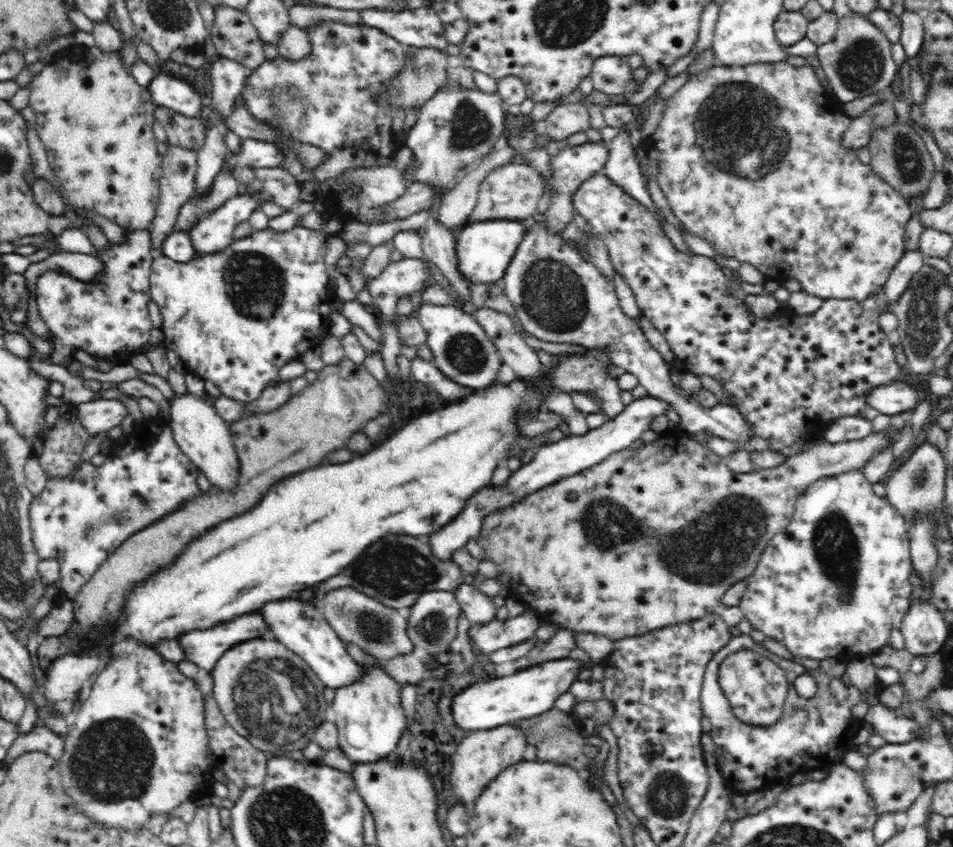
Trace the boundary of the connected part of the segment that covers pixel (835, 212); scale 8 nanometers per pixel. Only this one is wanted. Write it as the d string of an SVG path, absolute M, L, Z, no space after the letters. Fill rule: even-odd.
M785 60L782 62L768 62L768 64L765 62L758 62L758 64L750 64L750 66L722 66L718 64L715 67L704 69L698 74L690 76L688 82L686 82L686 84L684 84L684 86L682 86L674 96L671 96L666 100L660 122L657 122L650 127L649 131L646 133L646 151L650 164L651 178L656 180L658 185L660 185L660 189L662 189L662 192L668 201L668 205L672 209L672 213L674 213L674 216L682 222L685 229L692 234L698 235L699 238L706 240L714 248L714 251L719 254L737 258L741 263L748 262L748 264L752 264L752 266L762 272L765 277L768 277L769 280L778 278L778 276L788 276L790 279L795 278L800 282L802 290L814 296L819 296L823 299L854 298L854 300L858 302L863 302L869 298L870 294L878 292L882 286L885 286L888 276L890 276L890 272L892 272L892 269L894 268L894 264L904 256L906 224L908 224L910 218L913 217L913 210L910 207L910 202L906 201L906 199L898 193L898 190L894 190L894 188L890 187L888 183L880 179L878 175L873 174L870 166L868 164L863 164L860 159L858 159L856 150L848 149L842 145L844 134L846 131L850 130L849 126L852 120L854 120L854 118L844 115L838 106L838 102L832 99L832 97L824 91L822 85L820 85L820 81L816 77L816 73L814 73L814 67L811 67L810 65L794 67Z

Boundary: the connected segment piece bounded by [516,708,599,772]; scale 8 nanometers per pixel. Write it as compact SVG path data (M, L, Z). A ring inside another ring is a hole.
M556 708L548 710L548 713L543 713L538 717L528 718L516 723L516 726L524 730L527 744L536 746L536 759L538 761L568 765L579 772L583 772L586 766L593 762L592 758L599 752L597 746L590 746L584 741L584 738L588 736L580 735L582 725L578 718Z

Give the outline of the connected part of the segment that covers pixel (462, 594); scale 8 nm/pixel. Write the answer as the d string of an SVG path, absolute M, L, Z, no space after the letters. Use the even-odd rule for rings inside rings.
M462 582L452 593L460 603L461 612L464 612L471 624L486 624L496 618L497 607L492 598L478 587Z

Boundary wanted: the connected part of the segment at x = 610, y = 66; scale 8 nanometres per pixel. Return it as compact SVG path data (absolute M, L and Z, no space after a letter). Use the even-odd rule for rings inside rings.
M602 56L592 66L593 88L608 96L630 96L640 90L640 83L632 77L632 68L627 58Z

